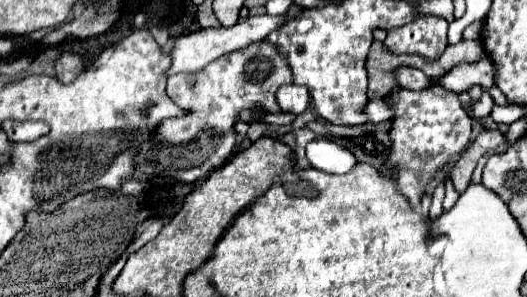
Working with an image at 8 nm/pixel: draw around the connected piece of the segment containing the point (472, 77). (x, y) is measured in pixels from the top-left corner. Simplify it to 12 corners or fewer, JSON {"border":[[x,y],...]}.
{"border":[[459,63],[441,83],[455,93],[495,87],[495,63]]}

